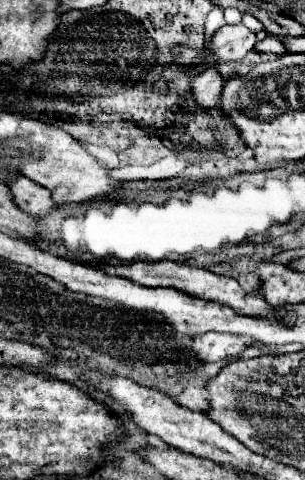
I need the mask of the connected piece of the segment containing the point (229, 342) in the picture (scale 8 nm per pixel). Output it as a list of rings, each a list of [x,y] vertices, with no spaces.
[[[205,333],[193,339],[191,349],[201,361],[219,361],[225,357],[239,357],[247,347],[257,345],[251,337],[237,337],[231,333]]]

